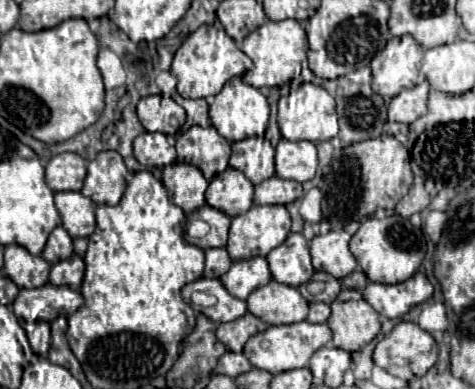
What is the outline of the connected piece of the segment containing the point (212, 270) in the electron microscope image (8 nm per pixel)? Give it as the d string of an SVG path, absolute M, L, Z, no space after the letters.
M207 248L205 250L205 274L203 276L223 276L231 268L231 258L225 248Z

